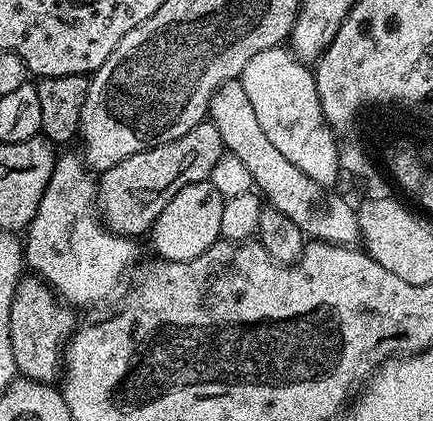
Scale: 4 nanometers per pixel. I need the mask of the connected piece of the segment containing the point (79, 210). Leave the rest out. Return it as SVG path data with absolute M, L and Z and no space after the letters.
M78 152L56 156L53 175L49 175L45 195L41 195L37 215L25 236L26 268L71 307L105 300L118 287L123 272L140 260L138 244L132 238L120 237L103 224L97 208L96 178Z

